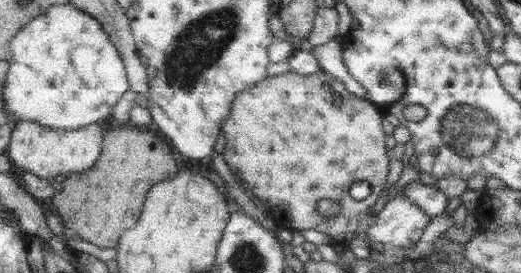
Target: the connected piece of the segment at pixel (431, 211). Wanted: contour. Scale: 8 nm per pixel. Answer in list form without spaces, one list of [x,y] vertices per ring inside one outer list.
[[[420,182],[406,184],[401,189],[401,194],[430,218],[440,215],[448,202],[448,198],[445,197],[445,194],[442,194],[442,191],[432,185],[423,185]]]

